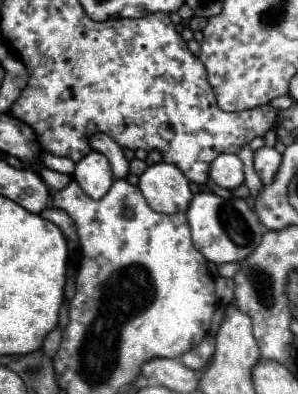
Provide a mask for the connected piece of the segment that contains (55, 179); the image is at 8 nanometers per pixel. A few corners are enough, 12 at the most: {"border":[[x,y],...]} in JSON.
{"border":[[43,167],[39,175],[53,191],[71,183],[69,175]]}

